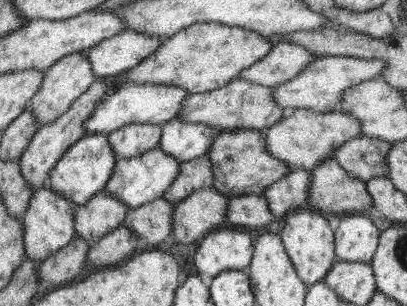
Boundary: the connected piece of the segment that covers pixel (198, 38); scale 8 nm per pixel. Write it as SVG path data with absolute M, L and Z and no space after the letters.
M194 23L167 38L162 39L158 50L130 68L123 75L109 78L111 93L125 84L157 84L177 86L189 90L190 94L214 91L237 79L243 70L268 56L274 48L268 37L243 27L232 27L221 23Z

